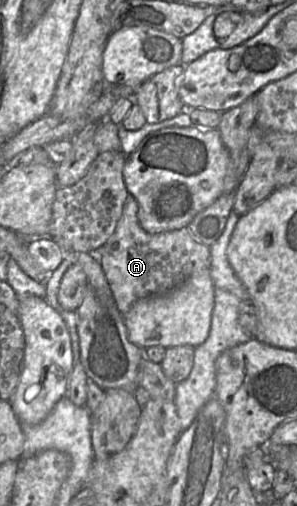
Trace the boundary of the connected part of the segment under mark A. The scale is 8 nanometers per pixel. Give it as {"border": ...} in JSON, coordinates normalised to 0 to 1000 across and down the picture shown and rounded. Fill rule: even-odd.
{"border":[[[434,383],[380,462],[327,496],[293,498],[323,502],[370,563],[380,591],[411,623],[424,621],[461,593],[508,583],[566,579],[616,561],[650,540],[707,532],[710,526],[707,490],[667,478],[630,449],[539,460],[502,460],[475,449],[461,421],[465,401]]]}

